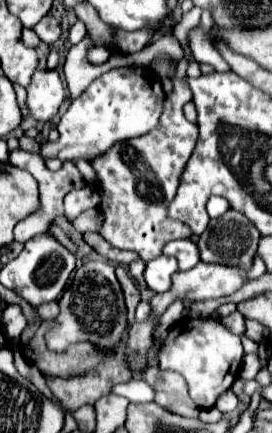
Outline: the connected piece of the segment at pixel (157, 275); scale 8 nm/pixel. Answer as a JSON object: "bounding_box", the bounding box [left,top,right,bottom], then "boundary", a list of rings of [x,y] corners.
{"bounding_box":[144,255,178,293],"boundary":[[[160,255],[146,263],[146,271],[144,271],[146,285],[156,293],[164,293],[172,287],[172,275],[176,271],[178,271],[178,261],[174,257]]]}

